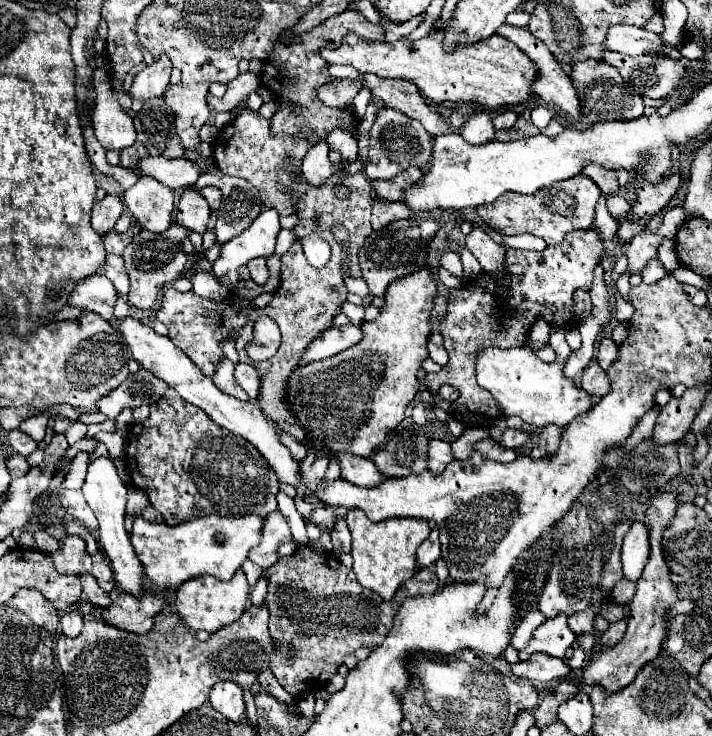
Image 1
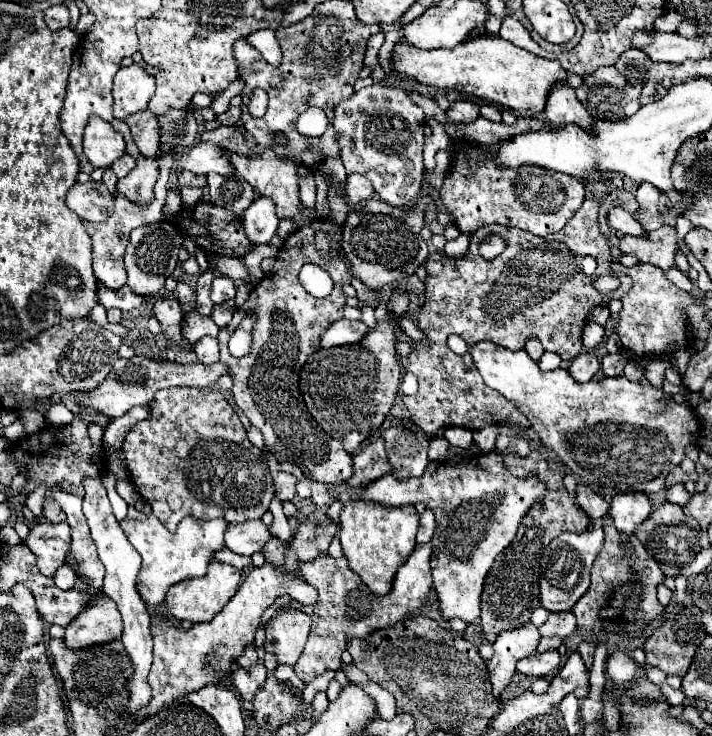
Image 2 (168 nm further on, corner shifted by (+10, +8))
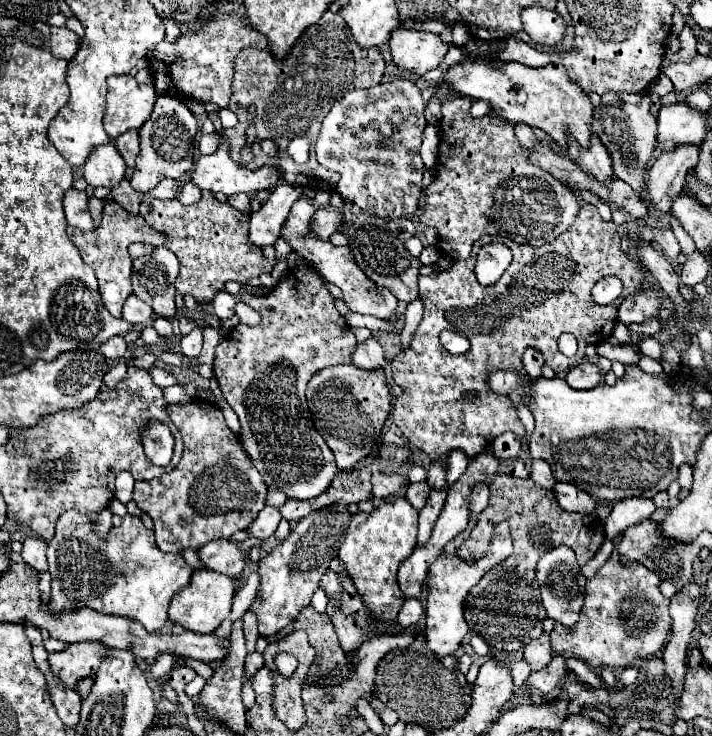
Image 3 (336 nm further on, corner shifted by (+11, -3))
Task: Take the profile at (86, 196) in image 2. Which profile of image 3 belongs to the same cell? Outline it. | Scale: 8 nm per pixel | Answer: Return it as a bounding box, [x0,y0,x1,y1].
[64,189,94,231]

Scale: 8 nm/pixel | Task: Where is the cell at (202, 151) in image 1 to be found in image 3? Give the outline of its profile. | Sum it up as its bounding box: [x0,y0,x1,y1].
[68,203,164,317]

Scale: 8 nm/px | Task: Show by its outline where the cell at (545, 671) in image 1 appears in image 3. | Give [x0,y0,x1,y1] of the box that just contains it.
[526,655,570,695]

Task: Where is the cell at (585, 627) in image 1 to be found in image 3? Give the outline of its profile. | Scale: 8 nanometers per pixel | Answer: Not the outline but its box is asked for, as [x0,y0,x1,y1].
[524,633,552,671]

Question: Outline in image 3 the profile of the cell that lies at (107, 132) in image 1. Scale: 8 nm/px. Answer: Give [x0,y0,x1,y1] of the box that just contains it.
[84,143,126,187]

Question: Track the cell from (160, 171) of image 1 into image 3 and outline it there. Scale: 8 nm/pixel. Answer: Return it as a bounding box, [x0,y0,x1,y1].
[192,141,280,195]

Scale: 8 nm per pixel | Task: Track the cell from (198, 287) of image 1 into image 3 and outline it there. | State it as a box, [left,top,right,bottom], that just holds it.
[212,291,236,319]

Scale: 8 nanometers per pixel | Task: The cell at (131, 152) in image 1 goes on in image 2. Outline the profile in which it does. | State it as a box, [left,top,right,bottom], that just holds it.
[111,152,137,178]

